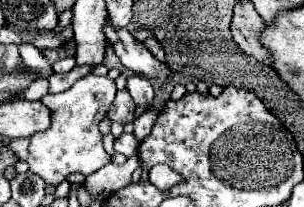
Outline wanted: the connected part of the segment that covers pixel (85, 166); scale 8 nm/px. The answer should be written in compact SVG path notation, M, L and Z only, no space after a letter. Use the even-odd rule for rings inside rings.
M90 73L65 92L42 97L42 103L52 111L52 125L48 131L36 133L30 139L30 155L26 159L30 171L40 175L46 183L58 185L70 173L90 175L110 163L112 159L102 147L102 133L98 131L98 125L110 109L114 95L116 85L112 79Z

